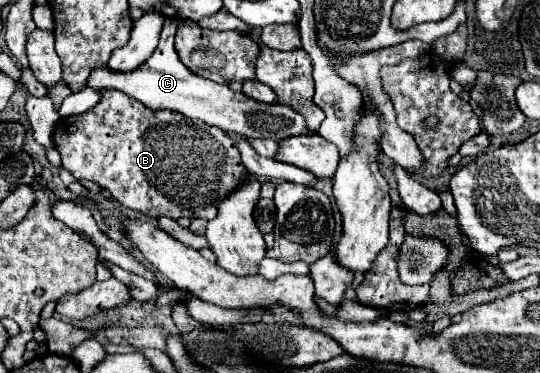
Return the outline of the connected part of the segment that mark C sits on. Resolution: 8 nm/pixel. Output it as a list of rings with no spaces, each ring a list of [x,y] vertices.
[[[166,17],[160,43],[154,51],[154,55],[138,69],[128,75],[118,75],[110,69],[94,69],[88,85],[98,87],[98,89],[118,89],[124,91],[126,95],[138,99],[150,109],[170,109],[178,111],[190,119],[200,119],[210,125],[216,125],[228,133],[242,135],[246,139],[274,139],[282,141],[286,137],[308,137],[314,135],[314,131],[308,129],[306,119],[290,105],[280,105],[280,103],[260,103],[244,95],[242,91],[232,91],[226,85],[218,85],[210,79],[198,79],[198,75],[190,73],[182,61],[178,59],[174,51],[174,39],[178,27],[177,19]]]

